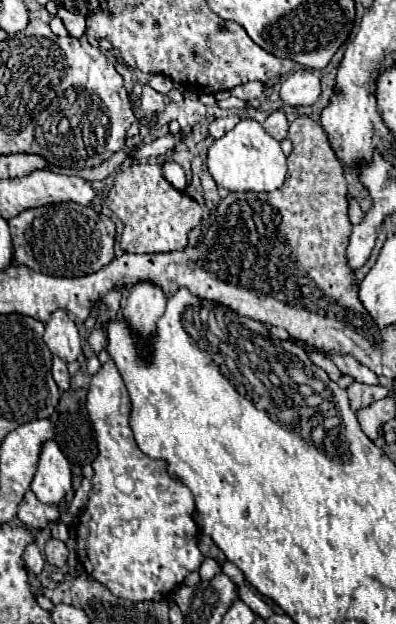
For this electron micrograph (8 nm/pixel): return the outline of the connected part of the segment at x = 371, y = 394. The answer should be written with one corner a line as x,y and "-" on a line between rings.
354,381
346,391
348,391
348,397
350,397
352,411
358,411
358,409
376,401
376,387
370,387
370,385

